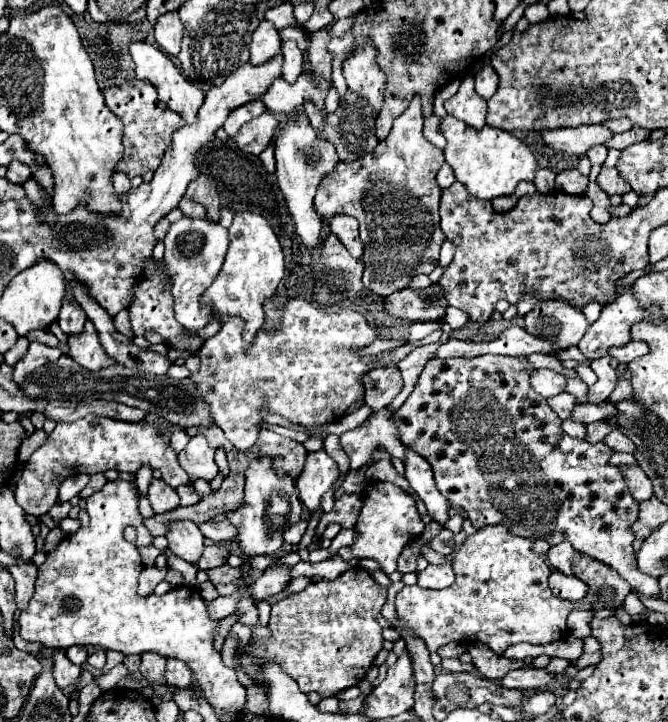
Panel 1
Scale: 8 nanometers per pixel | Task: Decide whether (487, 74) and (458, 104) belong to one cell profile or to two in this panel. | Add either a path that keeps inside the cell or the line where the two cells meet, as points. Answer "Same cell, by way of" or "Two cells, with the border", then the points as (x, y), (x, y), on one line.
Two cells, with the border (474, 76), (475, 91), (483, 99), (487, 100)

